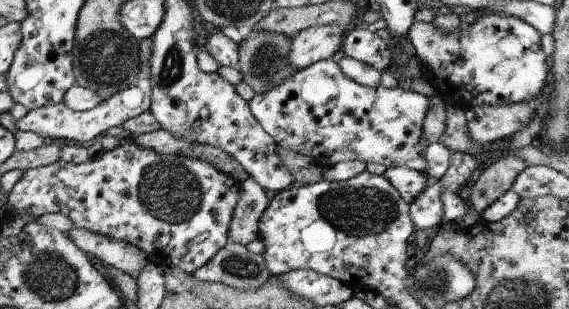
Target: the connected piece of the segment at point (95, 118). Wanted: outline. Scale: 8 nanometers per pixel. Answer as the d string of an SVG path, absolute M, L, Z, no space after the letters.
M143 76L134 85L116 92L104 102L100 102L96 108L86 111L74 111L63 103L54 104L54 106L42 106L36 110L28 111L28 114L16 122L17 132L34 132L42 136L46 141L51 142L77 142L83 145L100 134L108 131L112 127L117 127L150 108L152 102L152 82L148 76Z

